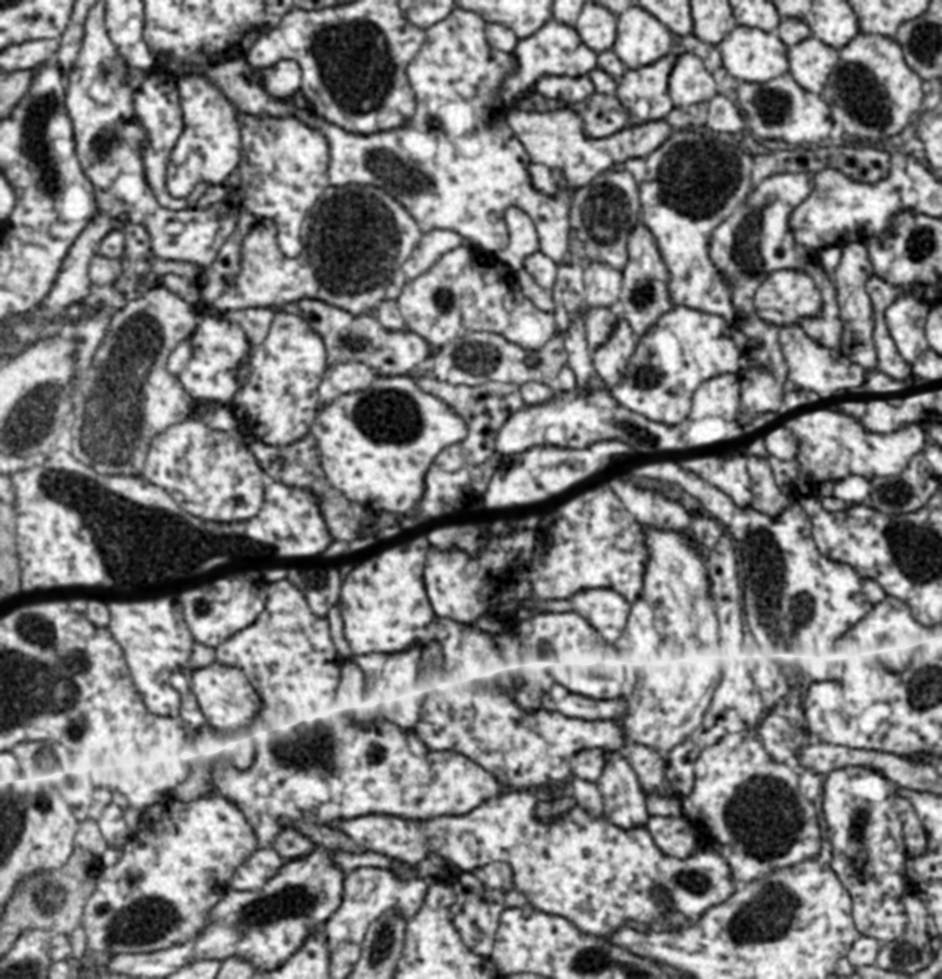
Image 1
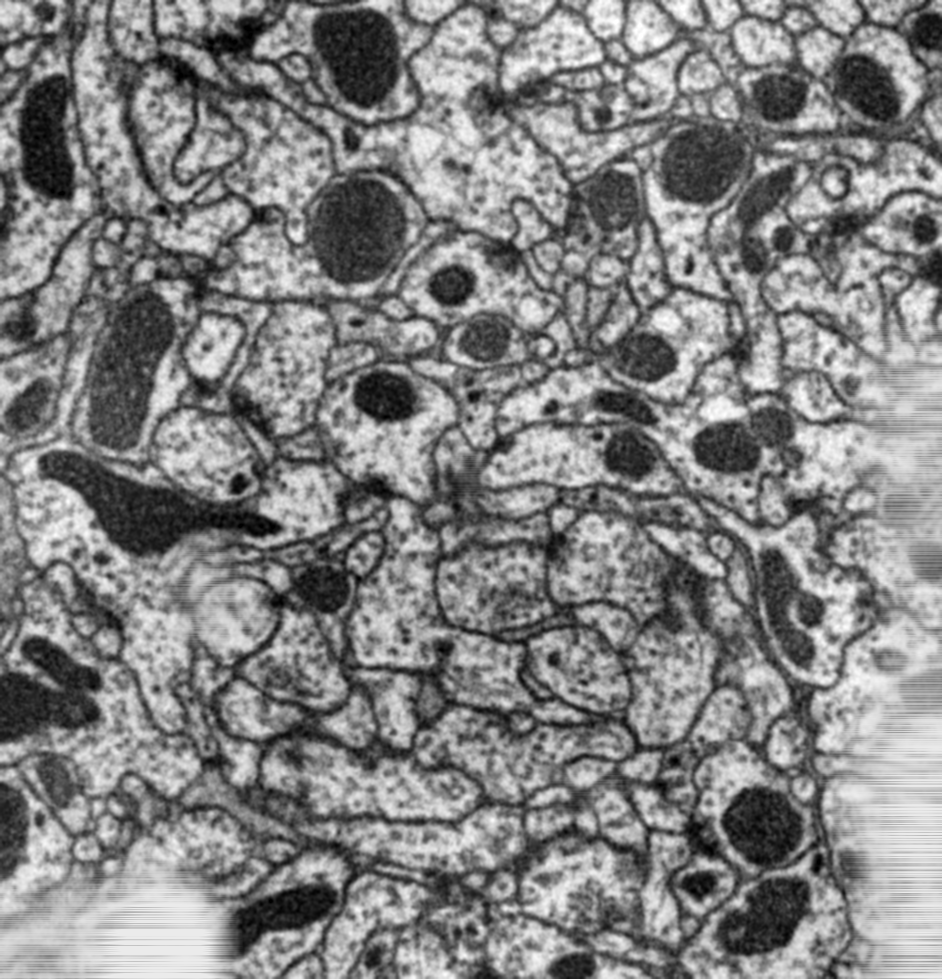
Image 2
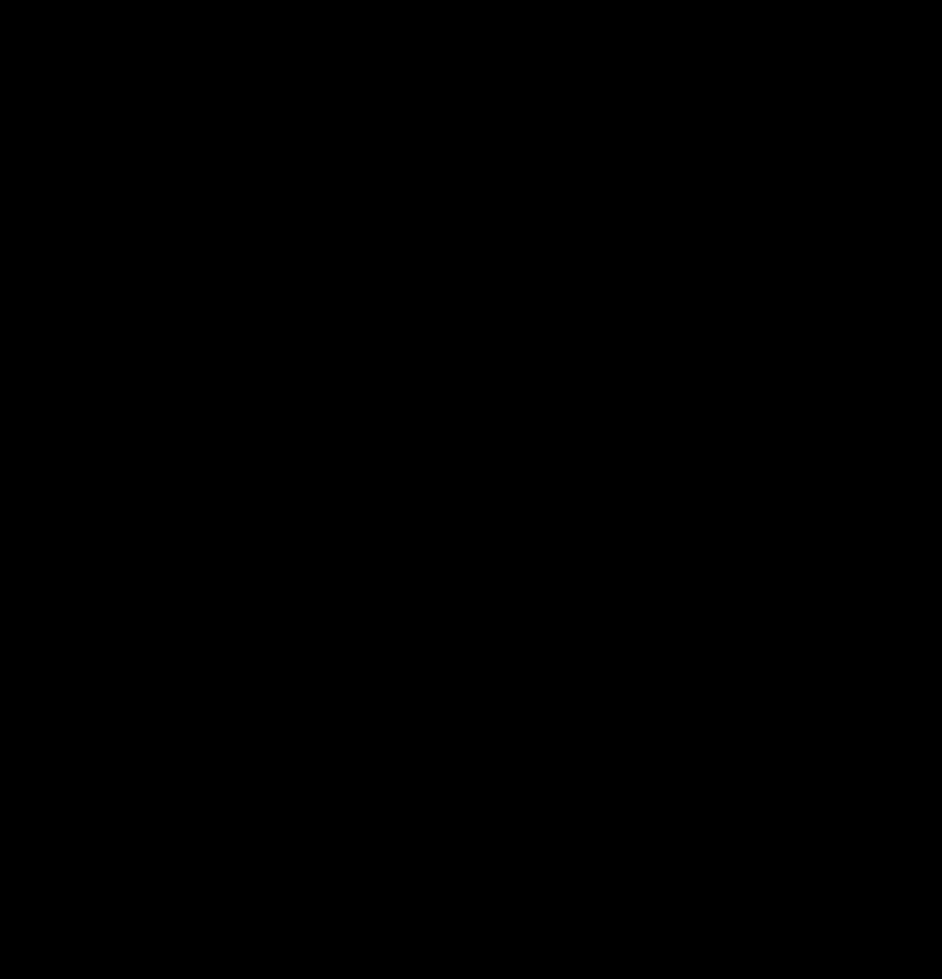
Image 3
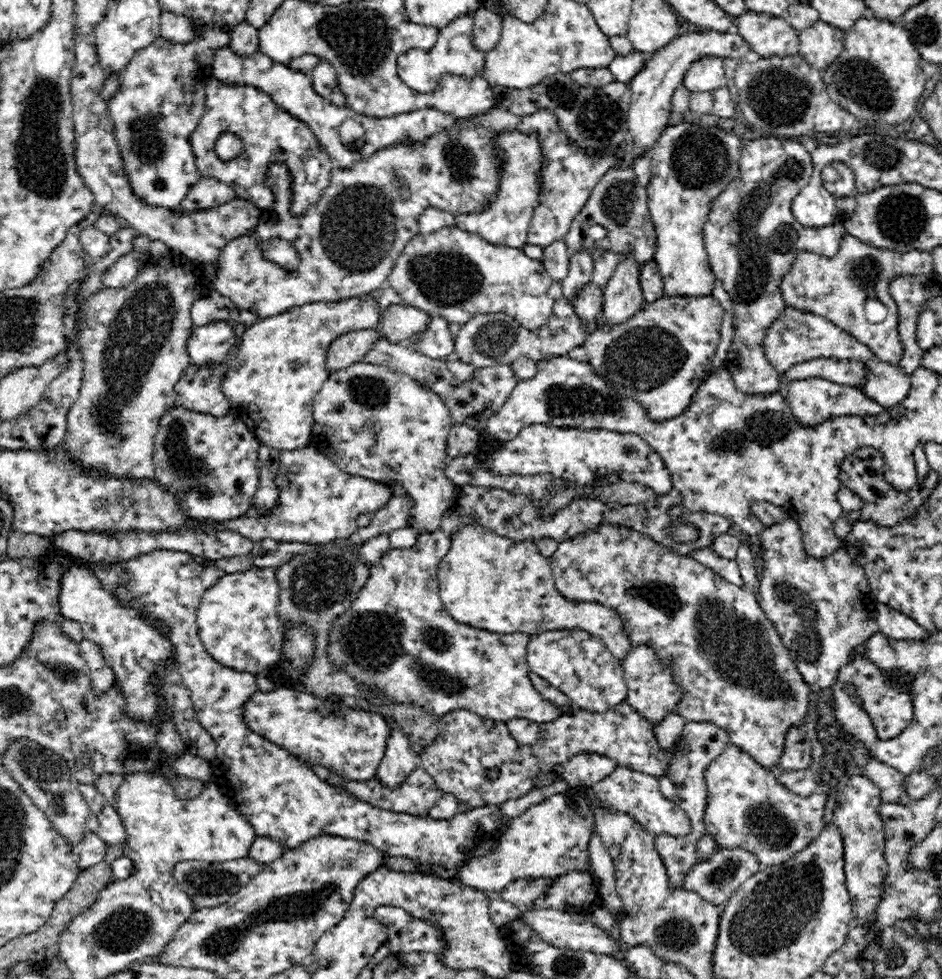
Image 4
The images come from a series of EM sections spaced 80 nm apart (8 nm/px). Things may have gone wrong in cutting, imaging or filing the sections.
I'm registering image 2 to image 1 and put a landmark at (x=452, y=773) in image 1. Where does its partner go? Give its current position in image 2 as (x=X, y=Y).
(x=447, y=783)

